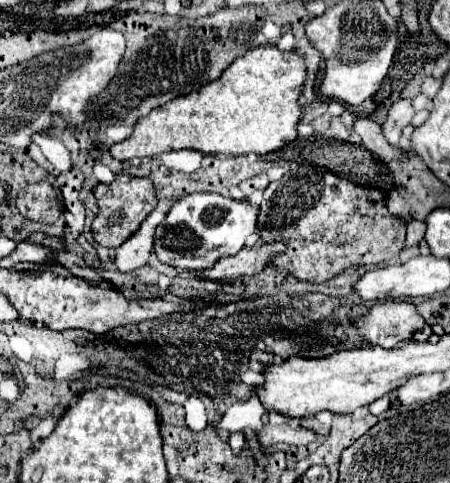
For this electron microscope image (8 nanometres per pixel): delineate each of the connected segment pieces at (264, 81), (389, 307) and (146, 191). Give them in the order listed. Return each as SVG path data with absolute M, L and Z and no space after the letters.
M260 45L246 51L242 57L234 59L234 63L212 83L206 83L198 91L188 93L186 97L178 97L152 109L146 117L138 119L134 125L134 133L112 145L110 155L118 161L128 161L134 157L156 157L168 151L178 149L196 149L204 155L244 155L244 153L258 153L266 155L276 151L298 137L296 125L302 119L302 107L298 105L298 97L302 93L306 81L306 63L298 51L280 51L276 45Z
M406 301L378 303L366 315L352 319L352 323L360 329L364 341L386 349L394 349L398 343L410 341L412 333L426 325L414 303Z
M118 173L116 179L110 185L98 185L94 189L96 201L98 201L98 215L92 223L92 235L94 241L102 247L120 247L148 217L148 213L156 207L158 199L154 193L154 185L148 177L132 177L128 173Z

